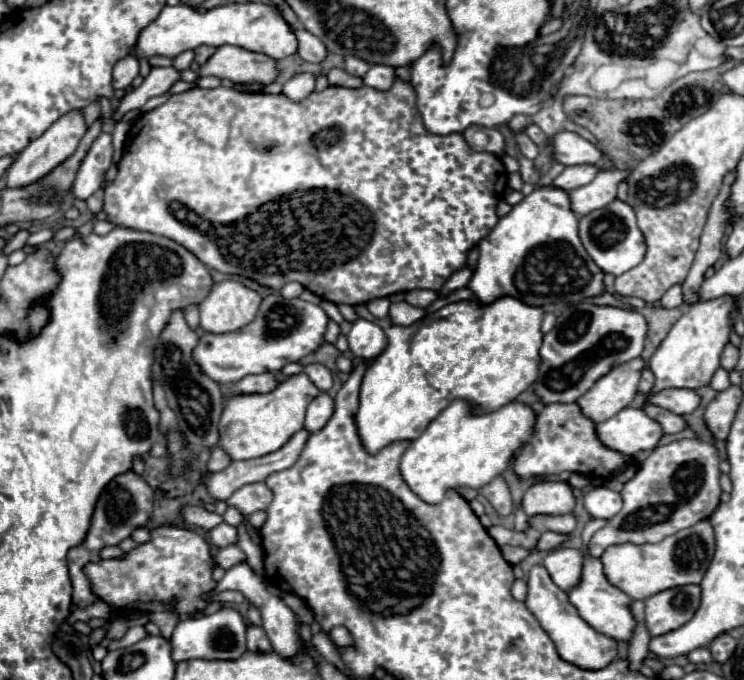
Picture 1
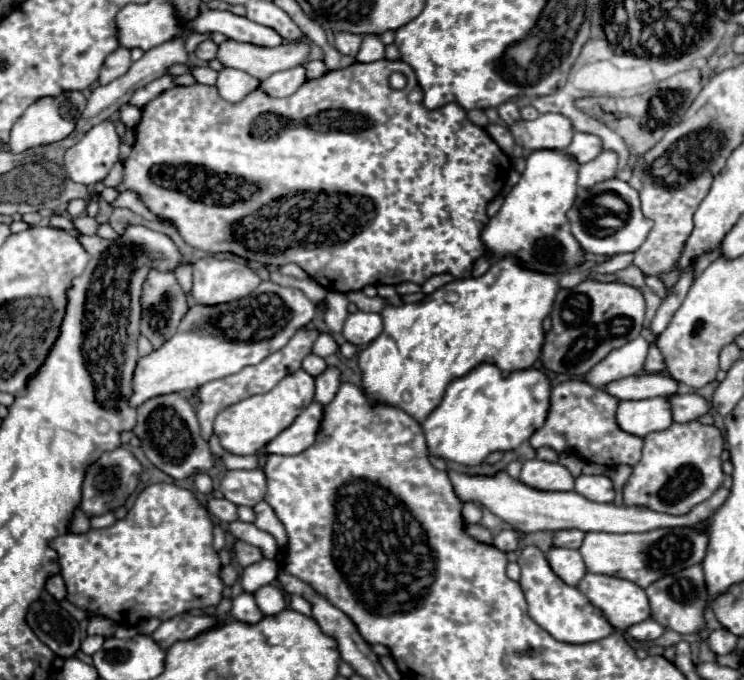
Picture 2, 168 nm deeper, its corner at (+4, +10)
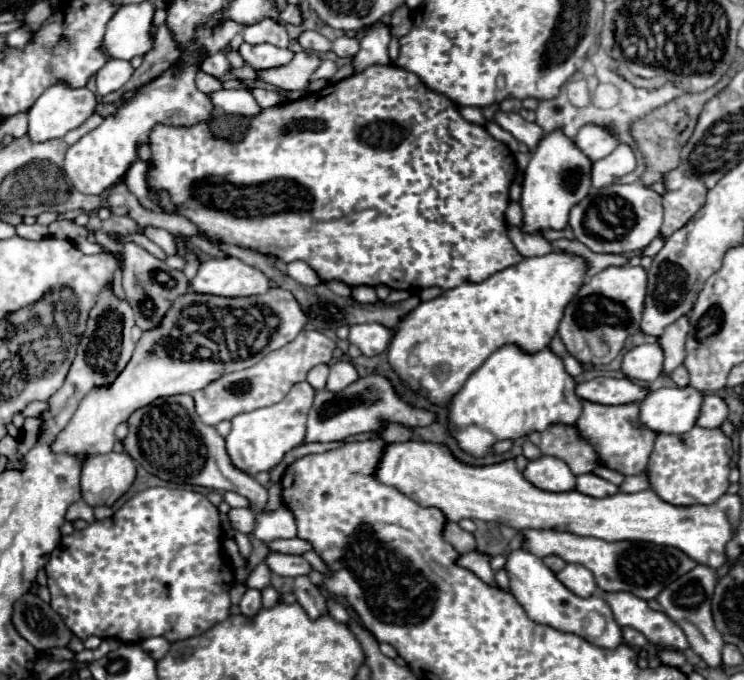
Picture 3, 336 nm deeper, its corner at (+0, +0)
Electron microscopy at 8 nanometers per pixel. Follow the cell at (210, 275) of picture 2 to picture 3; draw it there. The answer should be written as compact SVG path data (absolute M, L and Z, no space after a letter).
M211 258L201 262L191 288L197 294L225 298L257 296L269 290L269 278L237 258Z

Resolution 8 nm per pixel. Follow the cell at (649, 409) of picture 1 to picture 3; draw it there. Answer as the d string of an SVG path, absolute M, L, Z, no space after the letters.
M717 394L703 396L701 412L697 418L697 426L701 428L719 428L727 420L727 404Z

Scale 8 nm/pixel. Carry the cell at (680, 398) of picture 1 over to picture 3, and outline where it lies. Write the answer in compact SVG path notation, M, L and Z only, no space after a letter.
M593 378L575 388L577 396L597 404L635 404L649 396L649 390L631 382L629 378Z

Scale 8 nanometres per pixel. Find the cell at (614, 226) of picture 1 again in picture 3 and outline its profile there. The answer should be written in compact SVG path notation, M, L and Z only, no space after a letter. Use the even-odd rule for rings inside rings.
M641 182L613 184L595 190L587 198L583 198L569 214L569 226L573 230L573 236L579 242L583 242L591 252L597 254L629 254L643 250L645 246L651 244L653 238L659 236L661 224L663 224L661 196L657 192L647 190ZM613 204L619 210L619 214L611 212Z

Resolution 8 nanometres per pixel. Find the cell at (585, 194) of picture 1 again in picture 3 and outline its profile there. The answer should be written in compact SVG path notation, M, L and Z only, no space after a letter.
M619 144L607 158L597 160L591 170L591 184L595 188L611 186L617 178L635 170L635 156L629 146Z

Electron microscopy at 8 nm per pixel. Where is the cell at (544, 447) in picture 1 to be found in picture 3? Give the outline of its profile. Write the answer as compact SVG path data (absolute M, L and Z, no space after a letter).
M589 400L583 402L583 412L575 422L575 428L579 430L579 436L593 444L599 462L611 470L617 470L621 474L641 474L647 466L649 454L653 450L653 442L657 434L651 430L645 430L643 426L637 426L637 404L623 404L623 406L605 406L595 404Z

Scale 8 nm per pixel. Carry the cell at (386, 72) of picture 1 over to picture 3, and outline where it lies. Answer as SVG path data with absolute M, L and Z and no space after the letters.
M379 24L373 26L371 32L361 38L361 50L353 58L355 72L361 72L373 64L389 64L389 56L387 56L389 40L391 34L387 26L379 26Z

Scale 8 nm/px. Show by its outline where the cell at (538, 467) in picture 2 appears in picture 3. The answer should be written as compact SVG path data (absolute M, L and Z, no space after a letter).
M543 456L527 464L523 476L537 488L547 492L571 492L575 490L575 476L559 458Z

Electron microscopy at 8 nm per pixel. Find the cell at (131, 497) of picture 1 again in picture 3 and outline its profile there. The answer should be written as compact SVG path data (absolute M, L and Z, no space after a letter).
M97 454L81 470L81 494L91 508L113 506L133 484L137 468L127 454Z

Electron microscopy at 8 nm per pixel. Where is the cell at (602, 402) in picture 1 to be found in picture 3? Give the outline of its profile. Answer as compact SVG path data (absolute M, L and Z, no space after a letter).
M657 342L655 344L643 344L643 346L637 346L637 348L629 350L623 356L621 372L627 378L653 382L663 372L661 350L657 350Z

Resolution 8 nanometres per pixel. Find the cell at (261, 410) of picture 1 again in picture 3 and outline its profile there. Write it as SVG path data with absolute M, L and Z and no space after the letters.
M299 382L281 402L235 416L231 420L231 432L225 438L227 452L233 458L233 464L251 476L263 470L271 470L275 464L279 464L285 452L303 442L307 414L313 406L313 398L315 398L313 386L309 386L309 382Z

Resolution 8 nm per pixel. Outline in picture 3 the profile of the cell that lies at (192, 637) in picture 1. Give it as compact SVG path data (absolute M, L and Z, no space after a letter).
M147 638L147 640L141 642L141 646L143 646L145 652L151 654L153 660L161 660L169 650L169 640L165 640L165 638Z

